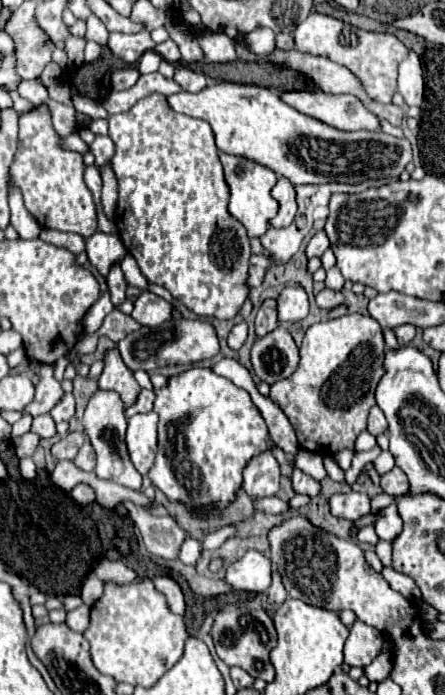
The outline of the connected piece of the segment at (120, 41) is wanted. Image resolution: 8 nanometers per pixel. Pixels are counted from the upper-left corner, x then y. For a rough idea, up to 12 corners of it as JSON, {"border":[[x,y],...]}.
{"border":[[111,32],[107,48],[125,64],[153,50],[149,32]]}

